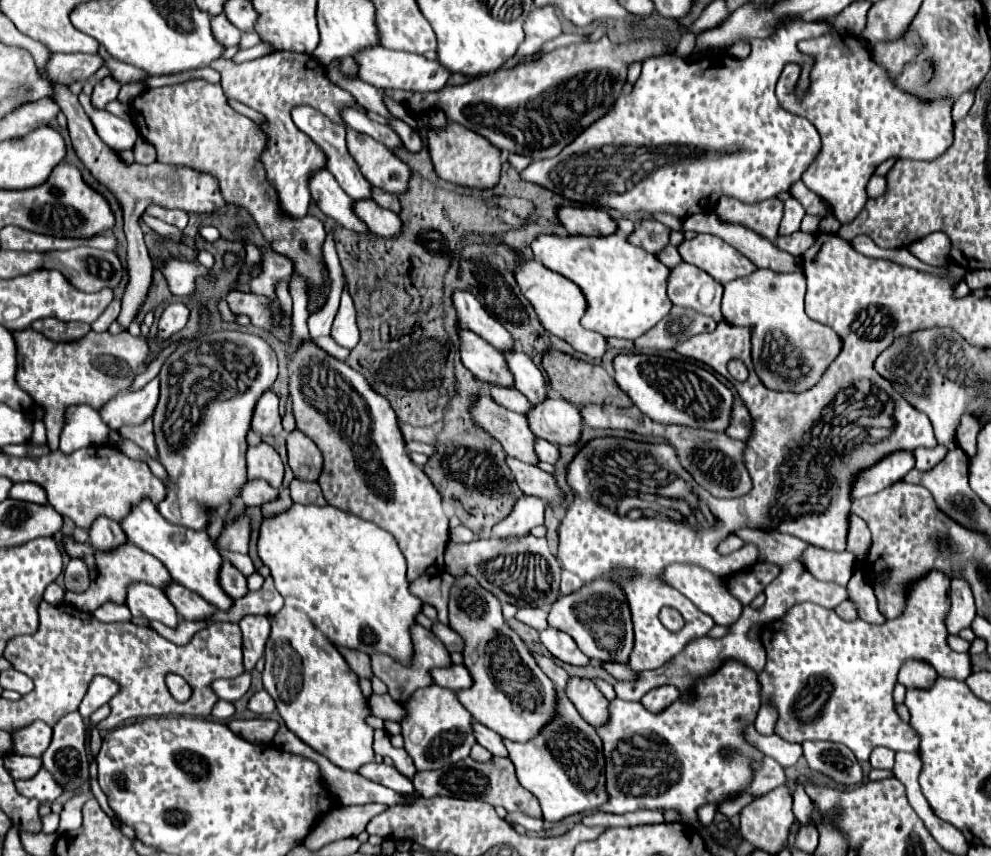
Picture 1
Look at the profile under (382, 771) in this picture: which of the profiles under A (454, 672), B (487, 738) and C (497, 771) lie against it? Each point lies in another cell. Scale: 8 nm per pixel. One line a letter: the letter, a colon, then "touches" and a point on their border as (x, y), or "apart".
A: apart
B: apart
C: touches (413, 787)

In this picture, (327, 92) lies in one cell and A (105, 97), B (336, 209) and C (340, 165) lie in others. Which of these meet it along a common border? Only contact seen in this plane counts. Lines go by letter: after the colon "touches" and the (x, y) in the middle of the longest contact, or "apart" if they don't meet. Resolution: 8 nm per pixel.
A: apart
B: touches (308, 180)
C: touches (306, 134)

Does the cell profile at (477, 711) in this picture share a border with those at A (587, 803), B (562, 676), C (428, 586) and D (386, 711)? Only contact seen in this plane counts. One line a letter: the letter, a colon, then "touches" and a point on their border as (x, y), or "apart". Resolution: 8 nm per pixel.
A: touches (540, 727)
B: touches (542, 670)
C: touches (449, 600)
D: apart

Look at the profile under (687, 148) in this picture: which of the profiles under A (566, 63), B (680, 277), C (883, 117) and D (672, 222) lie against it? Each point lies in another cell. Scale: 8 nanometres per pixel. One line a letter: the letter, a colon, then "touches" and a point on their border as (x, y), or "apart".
A: touches (580, 133)
B: apart
C: touches (804, 93)
D: touches (668, 213)

